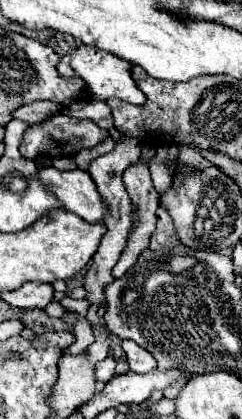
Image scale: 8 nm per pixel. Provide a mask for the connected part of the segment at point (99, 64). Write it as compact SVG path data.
M80 46L80 48L72 50L70 66L74 68L74 72L80 78L86 80L90 98L98 98L98 100L120 98L120 100L130 102L130 104L144 104L146 102L144 92L136 86L136 82L132 78L132 64L126 62L124 58L120 58L120 56L108 54L106 50L100 50L96 46Z

